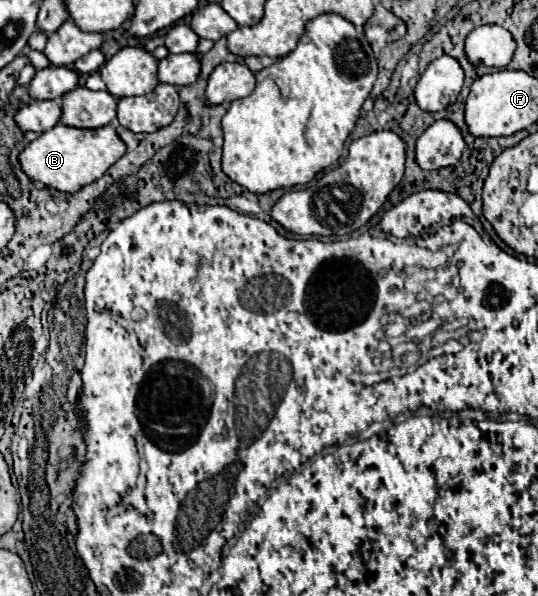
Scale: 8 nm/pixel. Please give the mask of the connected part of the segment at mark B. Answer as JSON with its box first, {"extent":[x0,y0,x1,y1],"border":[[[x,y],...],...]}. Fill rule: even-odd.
{"extent":[18,124,124,192],"border":[[[56,124],[54,128],[40,134],[34,142],[30,142],[18,154],[18,162],[32,182],[40,182],[46,188],[60,192],[76,192],[82,186],[98,180],[124,152],[124,142],[108,126],[98,130],[80,130]]]}

